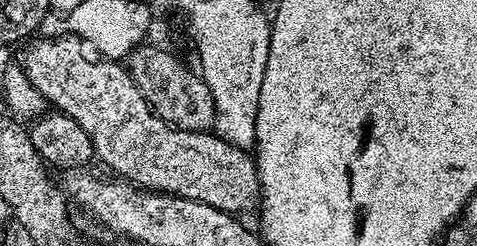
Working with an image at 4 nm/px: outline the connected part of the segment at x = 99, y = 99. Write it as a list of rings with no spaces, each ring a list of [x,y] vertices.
[[[61,34],[58,36],[50,36],[51,38],[43,38],[40,42],[32,41],[31,47],[27,50],[27,55],[23,58],[21,69],[27,75],[27,79],[33,84],[33,88],[37,88],[37,92],[42,94],[48,103],[51,102],[56,111],[67,114],[77,122],[85,130],[87,136],[92,140],[92,146],[95,149],[94,157],[111,170],[116,170],[120,179],[126,180],[147,192],[158,192],[161,194],[173,194],[176,198],[184,198],[185,200],[193,200],[201,204],[209,204],[218,210],[224,210],[227,214],[238,215],[239,210],[243,210],[251,201],[260,197],[259,188],[259,171],[255,164],[255,159],[250,153],[241,148],[237,148],[233,144],[229,144],[225,140],[221,140],[214,132],[189,132],[188,130],[179,130],[175,126],[171,126],[167,122],[162,122],[156,114],[151,113],[151,106],[143,99],[141,92],[135,86],[134,80],[131,78],[131,72],[127,69],[122,61],[105,58],[100,55],[99,49],[93,45],[91,39],[81,38],[78,34]]]

